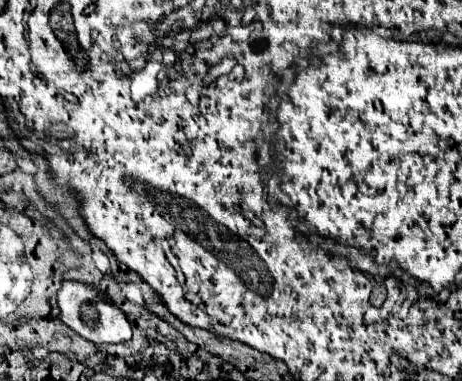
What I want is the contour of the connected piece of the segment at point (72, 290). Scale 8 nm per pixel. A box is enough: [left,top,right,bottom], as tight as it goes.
[57,280,131,344]

